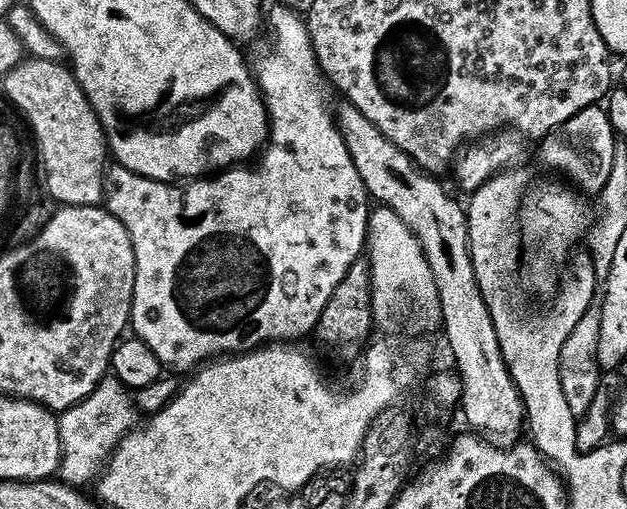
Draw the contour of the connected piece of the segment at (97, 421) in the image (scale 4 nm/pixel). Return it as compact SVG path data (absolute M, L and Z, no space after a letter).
M105 375L95 386L95 390L91 390L91 394L87 394L87 398L75 402L57 416L57 429L61 443L61 464L57 468L56 475L59 477L60 483L68 484L70 488L78 490L84 489L84 484L89 479L90 483L102 471L103 465L112 456L114 448L121 443L128 432L133 431L138 423L137 418L139 418L139 411L137 405L133 403L130 389L126 388L123 382L119 382L116 376Z

